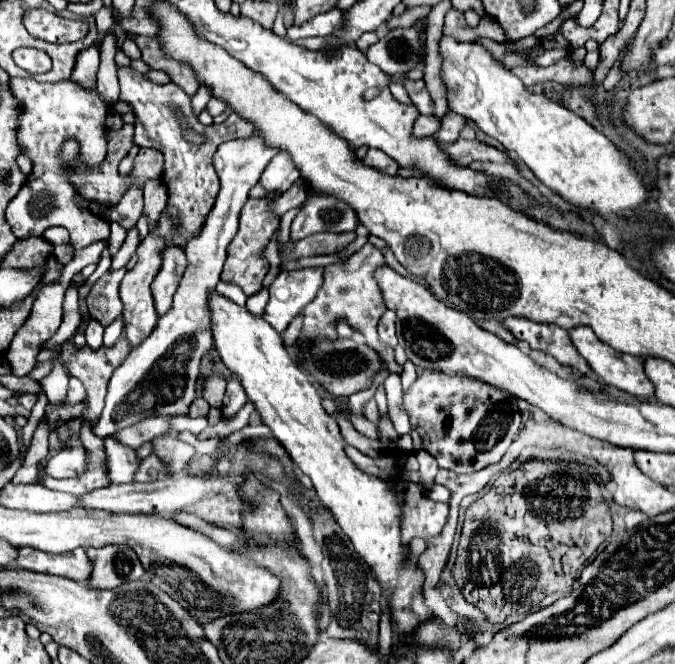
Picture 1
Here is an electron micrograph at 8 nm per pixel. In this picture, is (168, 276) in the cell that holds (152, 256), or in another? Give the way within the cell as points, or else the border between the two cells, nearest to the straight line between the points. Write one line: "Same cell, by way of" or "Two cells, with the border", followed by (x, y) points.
Two cells, with the border (160, 316), (156, 312), (151, 285), (154, 278), (158, 275), (159, 269), (162, 267), (164, 250), (170, 244), (174, 244)

